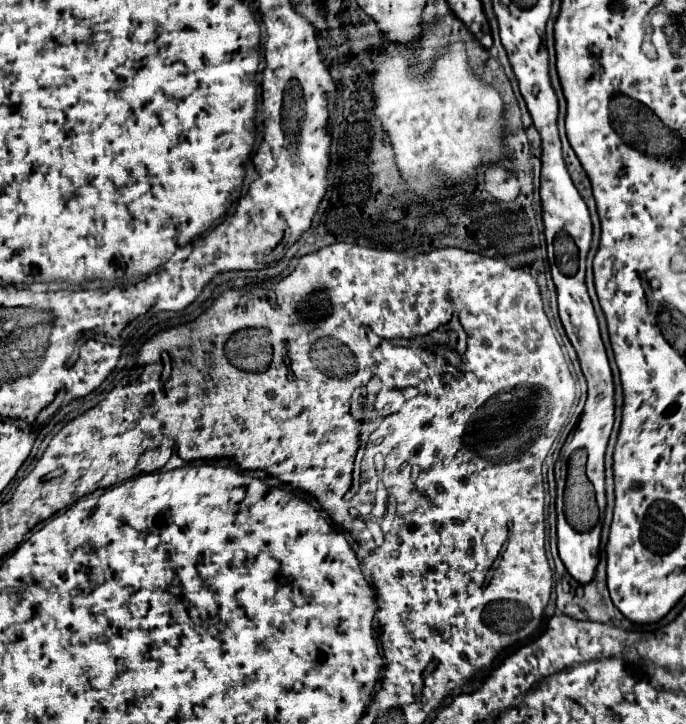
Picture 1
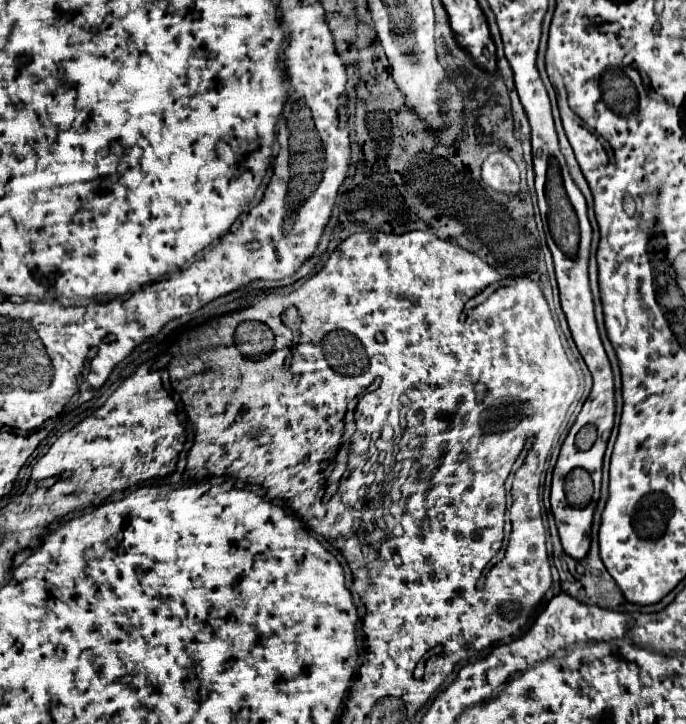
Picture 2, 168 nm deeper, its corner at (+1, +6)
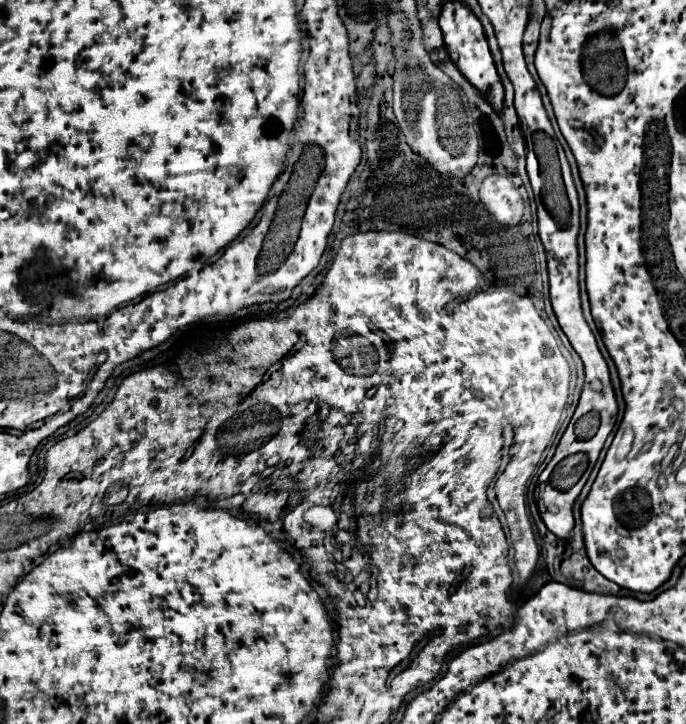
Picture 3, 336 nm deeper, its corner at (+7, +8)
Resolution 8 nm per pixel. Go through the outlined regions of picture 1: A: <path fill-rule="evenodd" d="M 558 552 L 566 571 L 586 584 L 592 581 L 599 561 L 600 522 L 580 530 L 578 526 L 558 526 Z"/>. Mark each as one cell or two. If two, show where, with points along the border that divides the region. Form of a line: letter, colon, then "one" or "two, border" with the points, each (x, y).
A: one

